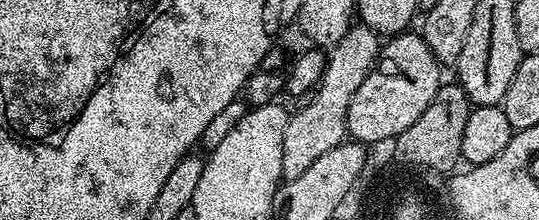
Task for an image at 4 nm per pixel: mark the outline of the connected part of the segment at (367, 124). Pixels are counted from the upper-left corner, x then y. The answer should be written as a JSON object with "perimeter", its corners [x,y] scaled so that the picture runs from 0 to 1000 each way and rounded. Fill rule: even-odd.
{"perimeter":[[[751,136],[722,177],[707,214],[705,268],[699,273],[696,309],[657,409],[657,445],[649,445],[646,486],[646,595],[644,614],[655,641],[666,645],[677,664],[688,655],[705,655],[711,636],[720,645],[733,641],[737,618],[744,618],[768,555],[781,527],[783,500],[798,482],[805,427],[816,400],[820,377],[820,295],[805,264],[798,209],[790,209],[785,159],[777,141]]]}

